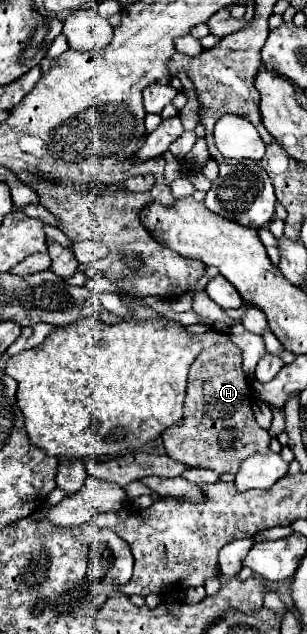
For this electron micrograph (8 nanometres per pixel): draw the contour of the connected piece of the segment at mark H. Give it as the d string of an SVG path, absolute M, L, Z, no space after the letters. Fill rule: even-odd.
M210 328L208 332L194 334L194 336L202 344L202 352L196 356L194 364L190 366L182 422L170 426L162 434L164 448L170 458L176 458L188 466L210 468L218 474L224 472L236 474L244 458L248 458L254 452L270 450L270 434L256 424L252 412L254 396L250 390L250 382L242 370L242 352L230 340L228 332L216 332L214 328ZM226 426L234 426L238 434L236 434L234 448L224 452L216 442L220 430Z

